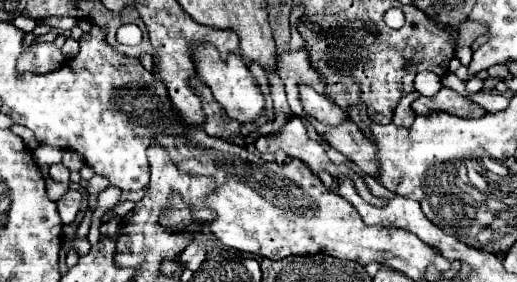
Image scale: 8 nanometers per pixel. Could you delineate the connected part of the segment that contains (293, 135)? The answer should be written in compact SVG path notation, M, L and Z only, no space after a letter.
M300 118L288 120L288 124L282 126L278 134L258 138L256 148L262 154L274 154L276 150L284 150L288 156L304 160L312 172L328 170L334 178L342 174L342 166L334 166L328 160L322 140L312 140L306 134L306 126L302 124Z

